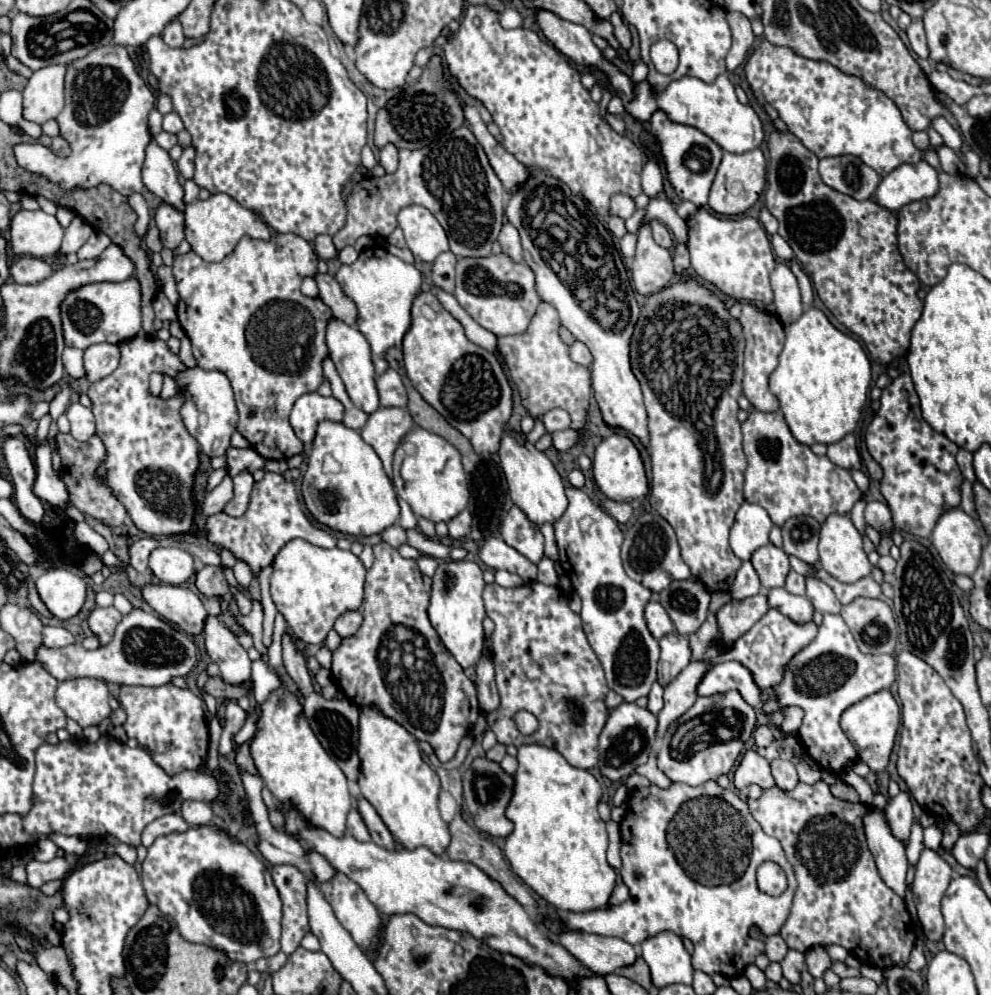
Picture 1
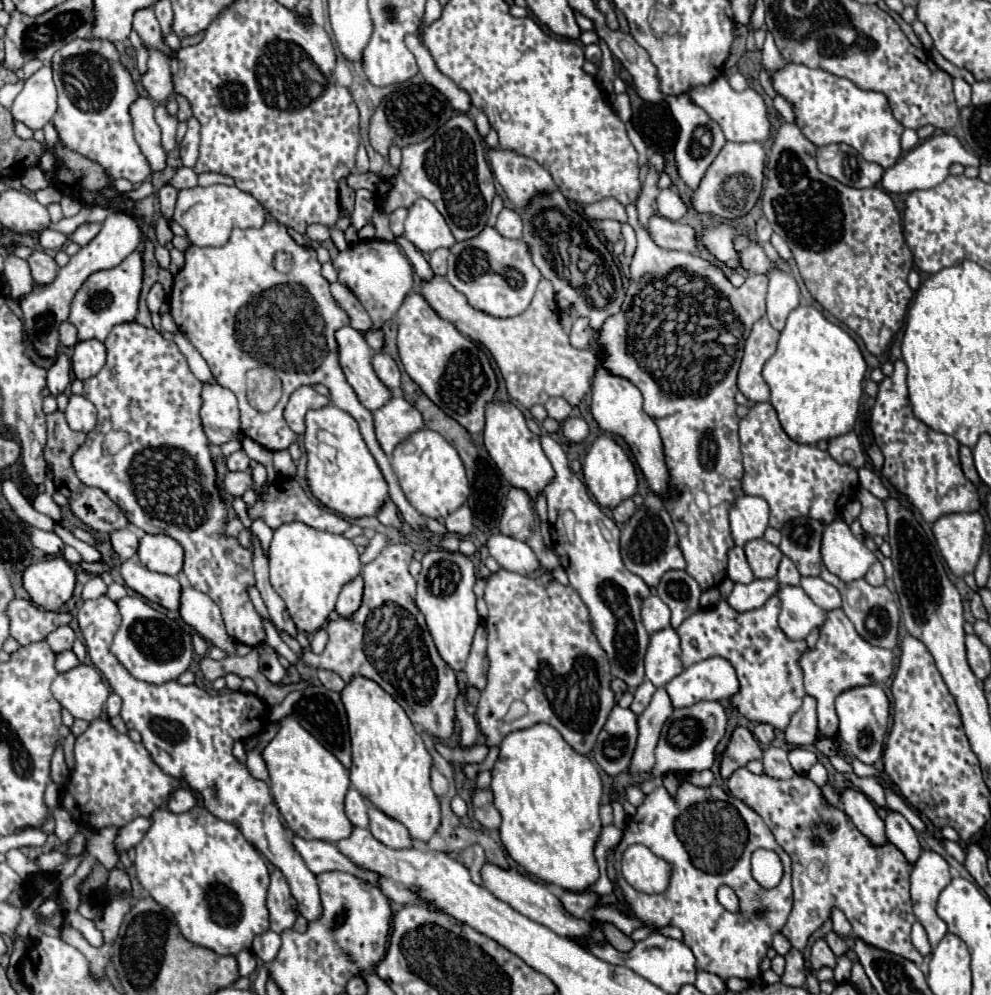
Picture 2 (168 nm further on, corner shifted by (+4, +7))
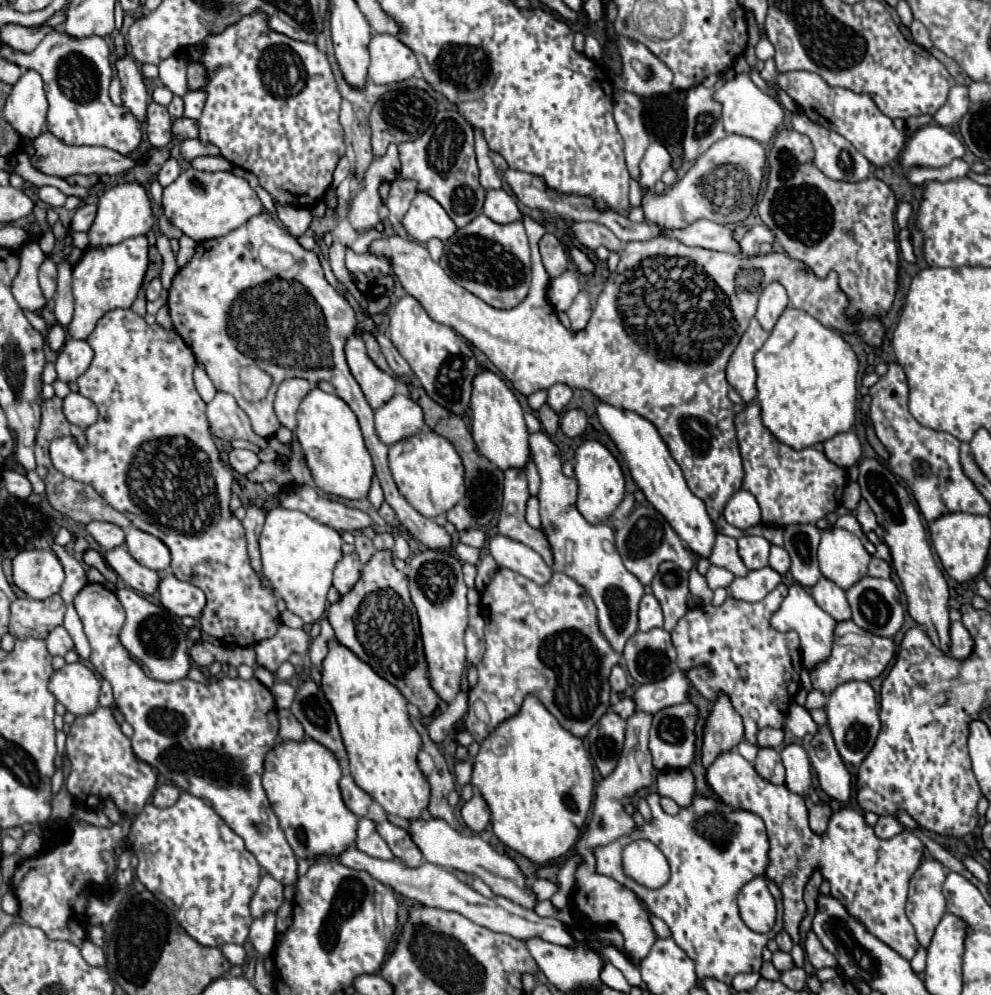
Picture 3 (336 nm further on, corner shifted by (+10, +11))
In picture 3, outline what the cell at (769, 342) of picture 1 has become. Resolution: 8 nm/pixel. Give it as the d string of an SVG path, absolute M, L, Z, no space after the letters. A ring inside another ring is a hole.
M756 318L750 320L748 330L744 332L742 340L738 342L734 354L726 366L726 380L728 384L742 396L746 404L754 402L756 398L756 370L754 370L754 354L764 346L768 332L760 328Z

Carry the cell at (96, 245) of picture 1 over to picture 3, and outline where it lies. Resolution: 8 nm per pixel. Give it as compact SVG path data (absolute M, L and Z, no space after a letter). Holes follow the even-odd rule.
M88 202L88 204L80 206L80 208L76 210L74 218L72 218L72 228L74 228L74 232L80 232L80 230L86 232L86 230L92 226L94 218L96 218L96 204L94 204L94 202Z

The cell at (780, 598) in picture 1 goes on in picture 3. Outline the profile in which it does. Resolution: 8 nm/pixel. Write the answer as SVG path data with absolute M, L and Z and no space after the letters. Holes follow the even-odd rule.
M792 584L788 598L784 598L780 610L774 614L772 618L772 626L780 632L784 630L796 630L800 636L800 648L802 648L802 664L804 668L810 672L814 670L820 662L826 662L828 656L832 654L832 644L834 644L834 628L836 628L836 620L826 614L816 602L814 598L806 592L806 588L802 588L800 584Z

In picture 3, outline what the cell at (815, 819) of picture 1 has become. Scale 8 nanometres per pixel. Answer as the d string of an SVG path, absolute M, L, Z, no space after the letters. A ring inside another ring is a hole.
M728 750L728 752L720 752L718 758L706 768L706 784L708 788L730 808L734 810L748 810L758 814L764 824L766 824L766 834L770 840L770 850L768 850L768 866L764 872L766 880L772 880L780 892L782 892L782 902L784 902L784 930L790 934L790 938L794 942L798 942L798 924L806 912L802 894L804 894L804 886L810 880L814 868L822 870L822 876L830 882L832 890L830 894L834 898L838 898L846 910L860 922L866 924L866 928L880 938L884 944L888 944L892 950L896 950L900 956L904 956L906 960L912 960L916 950L918 950L918 940L914 934L914 928L910 924L910 920L906 918L904 912L904 904L906 904L906 894L908 894L908 882L912 878L912 874L920 868L922 864L922 842L910 832L904 830L898 836L890 838L890 840L882 840L876 838L872 826L868 826L864 822L862 812L854 810L854 808L840 808L838 812L834 812L830 816L828 822L828 830L824 836L818 836L810 830L808 826L808 810L804 800L798 794L792 794L786 786L774 786L768 780L760 778L754 770L754 766L744 760L736 750Z

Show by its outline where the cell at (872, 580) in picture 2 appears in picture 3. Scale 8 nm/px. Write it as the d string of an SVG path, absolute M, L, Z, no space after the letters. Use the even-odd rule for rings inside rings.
M872 558L870 566L868 566L868 576L876 576L876 578L888 578L892 574L892 566L886 560L880 558Z

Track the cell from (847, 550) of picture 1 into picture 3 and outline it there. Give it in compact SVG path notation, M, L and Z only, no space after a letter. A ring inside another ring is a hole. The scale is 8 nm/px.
M836 526L822 532L818 548L820 570L842 590L848 590L866 576L870 560L872 556L852 532Z

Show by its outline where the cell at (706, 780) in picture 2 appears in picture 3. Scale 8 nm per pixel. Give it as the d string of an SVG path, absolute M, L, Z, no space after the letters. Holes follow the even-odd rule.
M690 770L660 772L656 784L658 784L658 794L672 798L680 808L688 808L692 804L694 776Z

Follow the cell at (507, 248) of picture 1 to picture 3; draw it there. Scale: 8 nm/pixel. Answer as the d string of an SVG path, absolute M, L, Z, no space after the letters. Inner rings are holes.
M488 190L484 200L484 214L498 224L508 224L520 220L520 210L516 200L506 190Z

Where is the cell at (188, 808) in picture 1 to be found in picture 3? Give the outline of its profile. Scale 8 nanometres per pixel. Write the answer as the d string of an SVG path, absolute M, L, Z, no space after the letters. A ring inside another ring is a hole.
M162 784L162 786L158 786L158 788L154 790L154 794L152 794L152 804L158 806L158 808L168 808L168 806L172 806L172 804L176 802L178 796L180 796L180 790L178 790L176 786L172 786L172 784Z

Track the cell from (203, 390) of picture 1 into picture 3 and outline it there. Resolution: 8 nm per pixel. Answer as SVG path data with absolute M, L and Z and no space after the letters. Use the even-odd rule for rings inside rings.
M218 392L216 398L206 406L206 416L210 420L210 430L220 440L248 440L260 448L266 448L266 440L254 434L246 412L236 404L230 394Z

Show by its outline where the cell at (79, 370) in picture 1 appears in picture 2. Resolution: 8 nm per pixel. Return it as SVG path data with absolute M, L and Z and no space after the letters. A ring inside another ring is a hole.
M62 322L62 326L60 326L60 342L62 342L62 346L68 346L68 348L78 342L76 330L74 330L74 326L70 326L70 322Z

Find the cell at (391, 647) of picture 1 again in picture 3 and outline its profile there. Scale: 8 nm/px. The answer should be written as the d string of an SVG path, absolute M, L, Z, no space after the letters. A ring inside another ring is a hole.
M382 550L370 558L356 586L328 608L328 620L336 632L336 640L392 682L424 716L430 716L438 708L440 700L428 682L420 624L410 600L408 578L392 566L392 552Z

